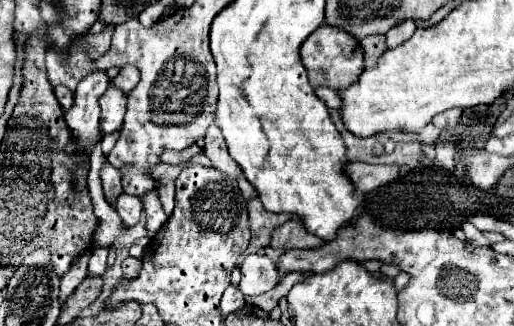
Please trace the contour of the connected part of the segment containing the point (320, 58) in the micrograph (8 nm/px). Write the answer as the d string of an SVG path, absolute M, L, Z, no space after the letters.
M326 24L320 26L320 30L316 30L316 34L312 34L312 38L306 38L306 42L300 48L302 64L308 68L310 84L314 88L328 86L334 90L346 90L364 72L364 58L362 56L364 54L362 54L360 42L356 42L354 38L348 38L348 34L344 34L342 30L336 30Z

